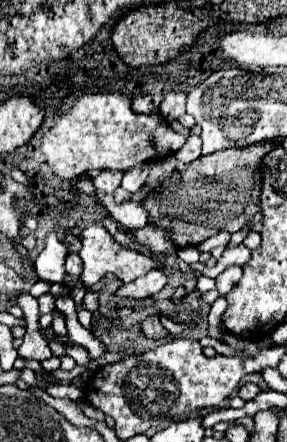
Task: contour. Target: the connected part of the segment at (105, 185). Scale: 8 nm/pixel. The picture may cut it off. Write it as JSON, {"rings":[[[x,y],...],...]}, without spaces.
{"rings":[[[103,170],[93,183],[96,189],[103,190],[103,192],[113,195],[113,192],[120,187],[123,174],[119,171]]]}

